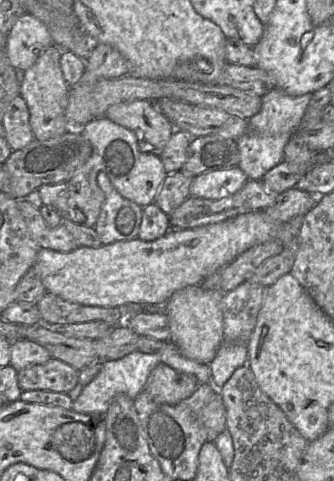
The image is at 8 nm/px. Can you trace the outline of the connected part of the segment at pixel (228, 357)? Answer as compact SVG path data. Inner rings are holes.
M223 343L219 347L213 361L209 364L211 369L211 384L220 390L230 379L234 371L248 363L247 344Z

